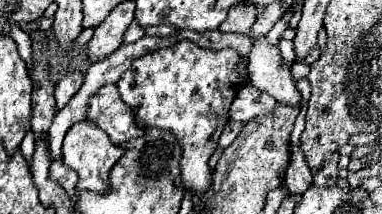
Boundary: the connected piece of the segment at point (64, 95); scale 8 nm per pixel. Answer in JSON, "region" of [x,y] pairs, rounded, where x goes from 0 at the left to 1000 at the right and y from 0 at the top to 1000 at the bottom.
{"region":[[[207,332],[181,341],[175,360],[165,360],[149,397],[144,397],[144,472],[149,472],[149,509],[165,509],[181,463],[207,425],[207,407],[217,397],[217,350]]]}

